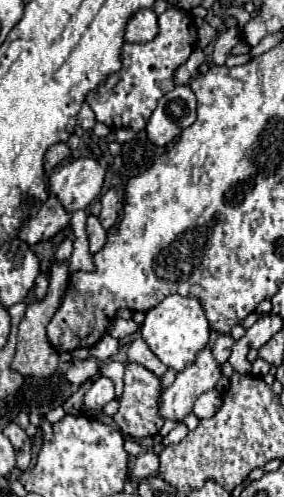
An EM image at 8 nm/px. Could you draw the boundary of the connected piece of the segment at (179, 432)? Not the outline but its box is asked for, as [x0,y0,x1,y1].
[161,423,189,445]

